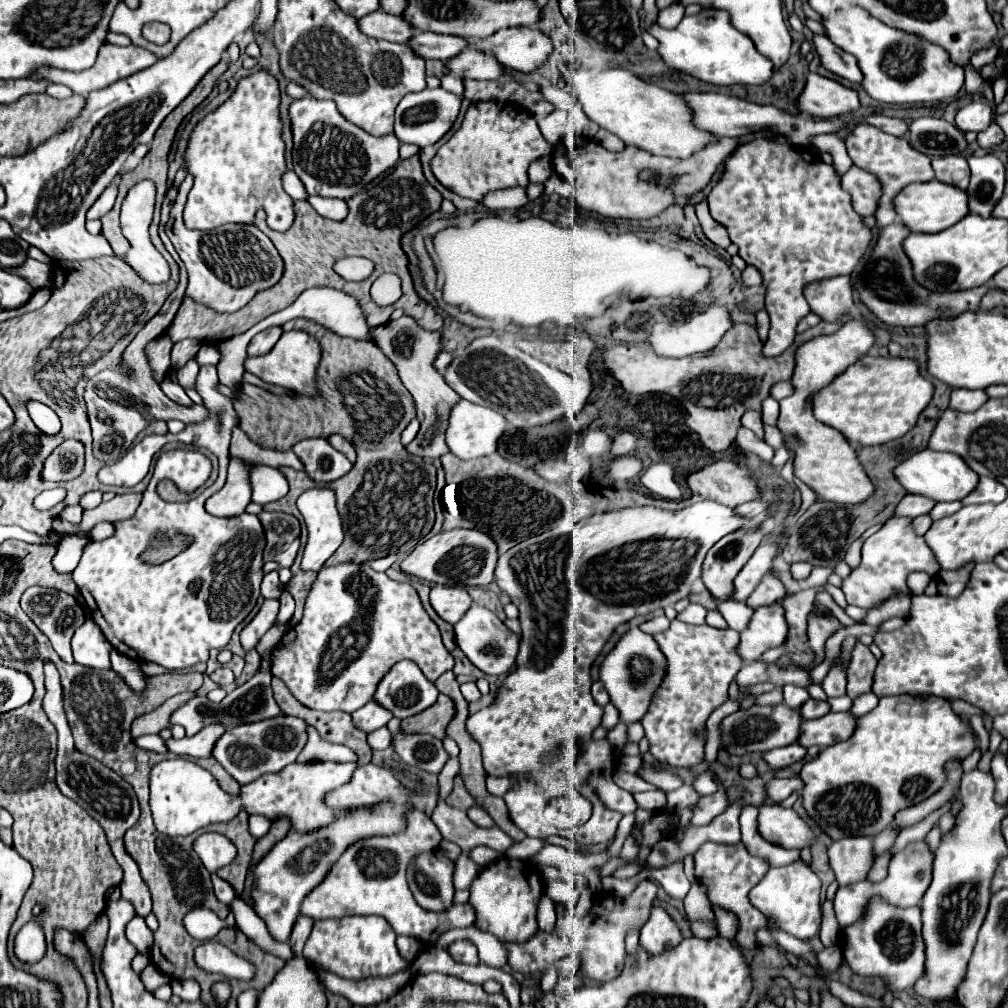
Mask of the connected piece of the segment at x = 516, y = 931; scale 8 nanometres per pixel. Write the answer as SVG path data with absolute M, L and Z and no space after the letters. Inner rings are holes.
M499 858L497 862L481 868L471 882L469 903L477 914L475 925L502 941L523 942L537 932L537 900L543 894L543 880L533 862L517 858Z

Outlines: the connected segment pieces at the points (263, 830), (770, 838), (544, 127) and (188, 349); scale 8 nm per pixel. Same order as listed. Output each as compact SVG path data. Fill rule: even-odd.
M249 816L249 830L255 838L263 838L271 828L271 822L261 816Z
M759 806L759 834L763 840L777 844L781 848L805 848L815 840L815 834L807 824L795 814L793 808L783 806Z
M553 110L549 116L539 120L539 130L549 144L559 144L559 140L563 138L565 122L567 122L567 112Z
M185 339L174 344L173 352L171 352L171 360L173 366L183 366L187 360L191 360L195 356L201 346L201 342L195 339Z

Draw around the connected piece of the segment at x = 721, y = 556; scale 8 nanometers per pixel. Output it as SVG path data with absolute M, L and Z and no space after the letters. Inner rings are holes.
M739 528L723 536L707 552L707 558L703 562L703 582L711 590L715 600L729 600L729 594L733 592L733 578L753 556L763 536L763 528Z

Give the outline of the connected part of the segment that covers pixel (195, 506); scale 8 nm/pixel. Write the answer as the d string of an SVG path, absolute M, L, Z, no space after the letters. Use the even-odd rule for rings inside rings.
M201 366L199 376L197 376L197 392L203 396L205 408L209 410L211 418L205 420L203 424L189 424L185 426L183 432L179 434L163 434L163 436L145 436L139 445L140 448L131 448L117 462L107 464L99 470L99 480L103 484L109 486L131 486L135 482L141 482L147 476L147 468L151 468L153 456L161 450L168 442L191 442L191 446L205 446L209 448L209 452L213 452L219 460L218 475L209 486L205 488L197 498L179 504L173 502L165 502L163 498L153 498L153 482L147 486L147 490L143 492L143 500L135 512L133 518L123 520L123 522L115 522L115 534L107 540L89 544L81 556L79 566L73 570L73 580L79 586L91 616L95 620L95 624L101 628L101 632L105 634L105 638L109 640L109 644L125 654L131 660L141 660L141 662L155 662L159 666L165 666L167 670L183 670L189 668L197 662L207 662L209 658L209 650L221 650L229 644L233 630L237 628L239 622L243 622L247 618L247 614L255 608L257 598L261 596L261 580L263 580L263 548L265 548L265 534L261 528L261 522L257 516L253 514L239 514L233 518L213 518L205 512L203 504L205 500L219 491L227 478L227 470L229 466L229 440L231 440L231 428L239 422L235 410L233 410L233 402L229 398L225 398L223 394L217 392L217 370L215 366ZM181 528L183 532L189 532L195 536L195 542L189 550L181 552L179 556L175 556L173 560L167 560L161 566L149 566L143 564L139 560L139 554L143 548L147 548L151 536L157 530L177 530ZM193 598L193 614L181 614L185 610L185 606L191 602Z

